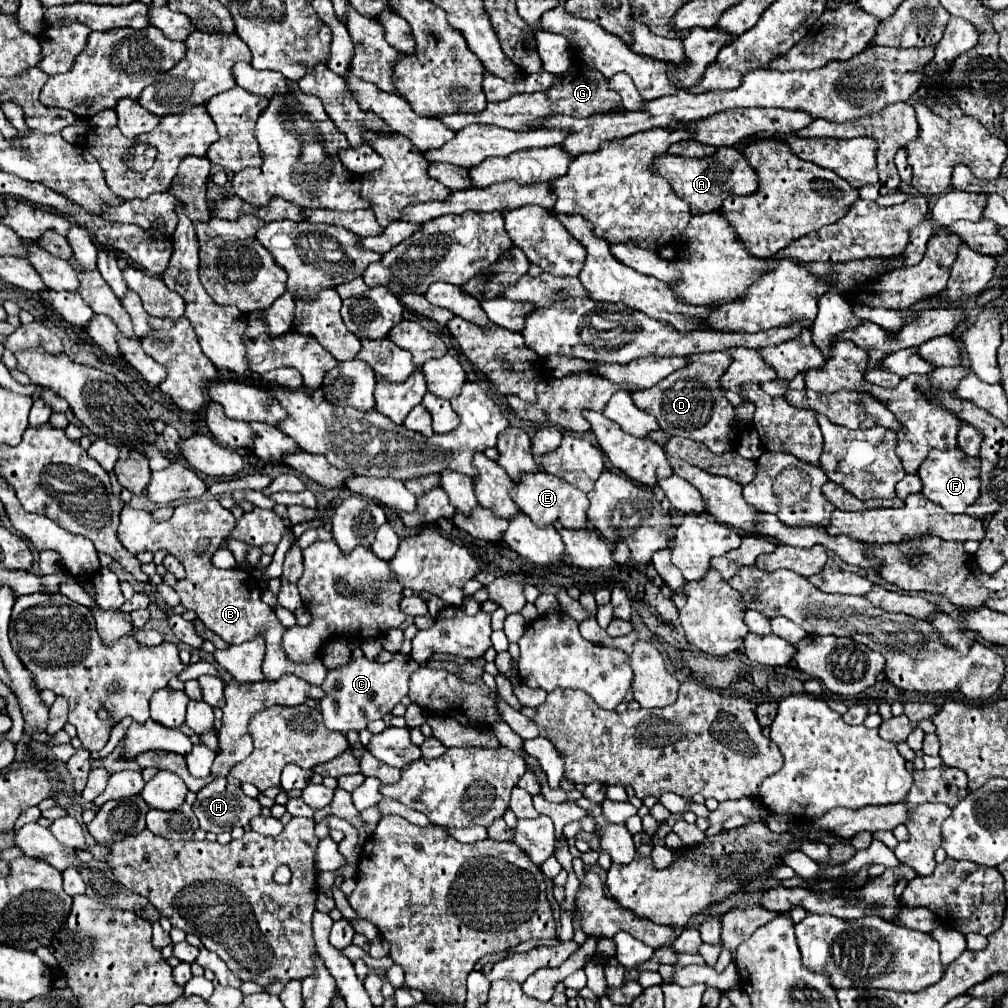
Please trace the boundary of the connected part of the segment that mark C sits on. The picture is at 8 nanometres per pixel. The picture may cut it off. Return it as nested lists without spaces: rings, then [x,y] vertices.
[[[396,655],[388,663],[376,663],[368,661],[366,657],[350,659],[348,665],[328,671],[324,679],[326,697],[320,701],[320,713],[324,717],[324,725],[330,731],[348,733],[348,731],[364,731],[366,725],[374,719],[382,719],[384,713],[394,709],[394,705],[400,703],[400,699],[408,693],[408,677],[418,669],[420,665],[408,655]]]

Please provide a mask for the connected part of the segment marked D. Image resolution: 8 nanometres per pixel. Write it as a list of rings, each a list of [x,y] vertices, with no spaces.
[[[728,351],[708,353],[708,355],[690,355],[684,367],[680,367],[660,383],[656,383],[656,387],[634,391],[632,401],[642,411],[648,411],[650,415],[654,415],[660,427],[668,435],[688,437],[692,441],[704,443],[714,453],[724,453],[734,447],[734,441],[732,441],[734,435],[730,435],[730,427],[734,423],[734,409],[728,403],[728,399],[724,399],[724,395],[720,393],[718,379],[728,369],[730,361],[732,359]]]

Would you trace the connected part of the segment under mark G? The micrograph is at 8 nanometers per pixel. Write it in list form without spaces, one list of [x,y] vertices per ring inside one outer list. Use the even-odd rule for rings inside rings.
[[[576,63],[558,77],[558,83],[540,93],[522,93],[522,95],[512,95],[504,103],[488,103],[484,111],[480,113],[452,113],[452,115],[440,115],[438,119],[450,127],[452,131],[458,131],[470,123],[484,123],[484,125],[498,125],[504,129],[514,129],[514,131],[524,131],[530,129],[530,121],[536,117],[548,117],[548,115],[572,115],[572,117],[590,117],[596,113],[606,113],[612,107],[620,105],[620,95],[608,87],[608,81],[604,75],[598,71],[586,69],[582,63]]]

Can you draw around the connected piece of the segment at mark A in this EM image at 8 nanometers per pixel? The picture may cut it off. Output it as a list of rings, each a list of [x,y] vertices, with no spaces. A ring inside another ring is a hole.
[[[718,147],[714,155],[710,157],[682,157],[682,155],[672,155],[672,153],[662,153],[656,155],[652,161],[652,169],[656,175],[664,179],[672,179],[670,185],[680,195],[686,199],[692,207],[692,215],[704,215],[718,211],[722,207],[722,201],[728,195],[750,195],[756,191],[756,173],[748,165],[742,153],[734,147]]]

